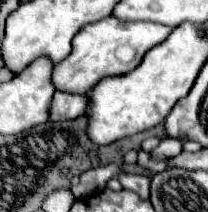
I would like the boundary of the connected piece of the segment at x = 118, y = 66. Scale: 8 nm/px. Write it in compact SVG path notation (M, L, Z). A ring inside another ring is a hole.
M106 17L92 25L82 27L82 31L72 41L72 51L66 59L54 65L52 83L56 91L72 91L72 95L88 93L100 79L110 75L124 75L136 69L152 47L166 41L170 35L170 27L146 21L118 21L114 17Z

